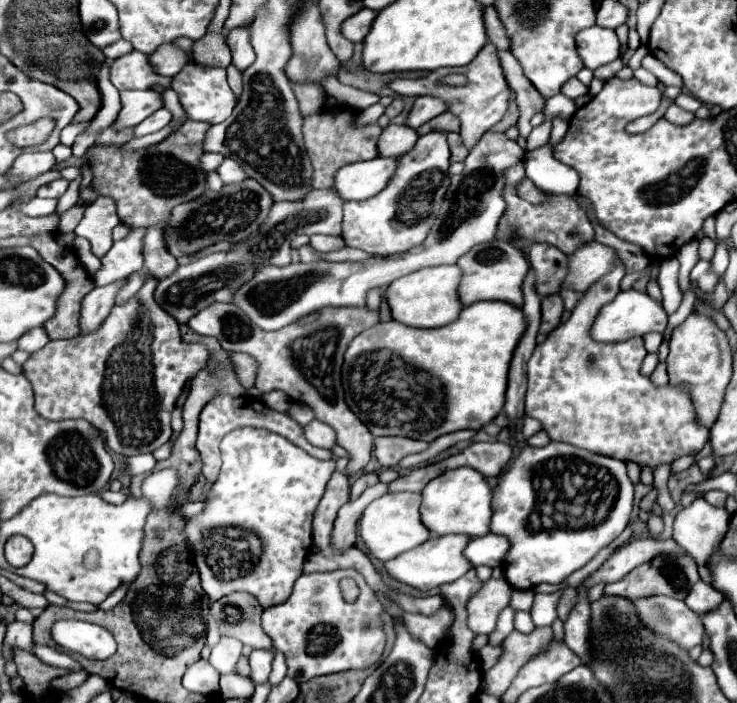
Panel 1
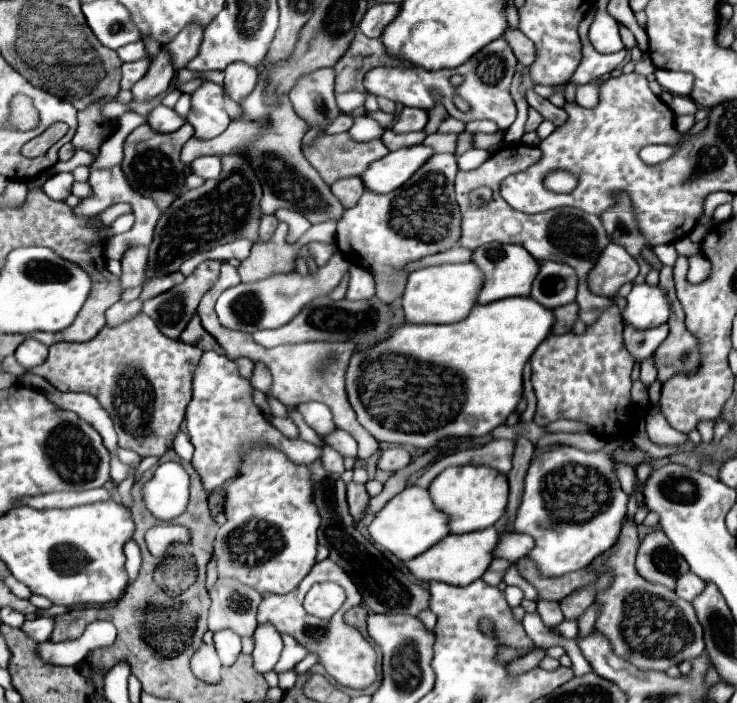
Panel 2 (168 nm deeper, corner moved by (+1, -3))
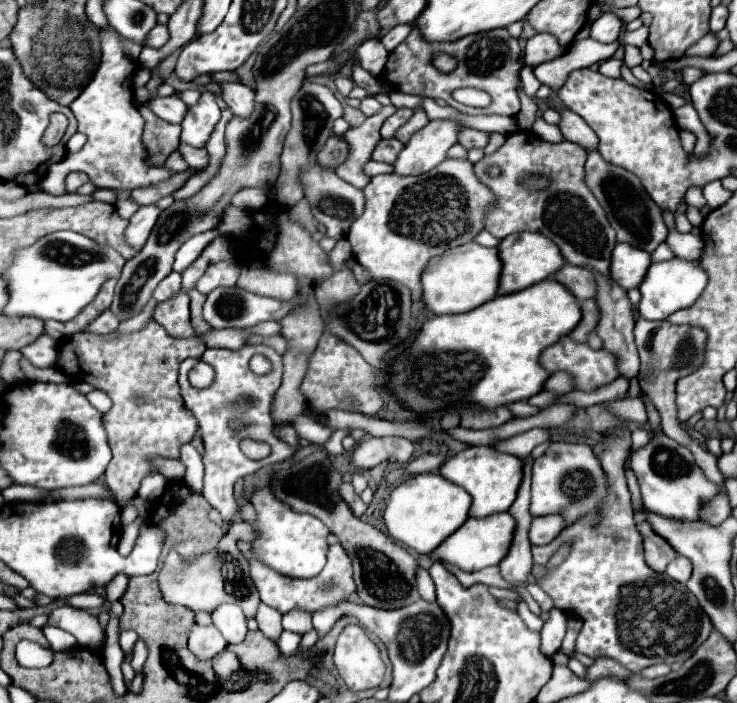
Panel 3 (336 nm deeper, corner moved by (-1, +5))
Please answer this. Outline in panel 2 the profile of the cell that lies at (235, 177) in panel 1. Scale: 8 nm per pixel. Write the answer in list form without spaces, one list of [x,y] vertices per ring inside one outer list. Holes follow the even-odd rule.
[[[199,156],[197,160],[191,162],[191,172],[195,172],[197,176],[209,180],[209,178],[215,178],[219,176],[219,158],[217,156]]]

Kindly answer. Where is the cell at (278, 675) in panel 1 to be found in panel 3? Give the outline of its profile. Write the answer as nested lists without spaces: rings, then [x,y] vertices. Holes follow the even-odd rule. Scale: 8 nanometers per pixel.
[[[287,612],[287,614],[283,614],[283,628],[303,636],[313,630],[313,624],[311,624],[311,618],[307,612]]]

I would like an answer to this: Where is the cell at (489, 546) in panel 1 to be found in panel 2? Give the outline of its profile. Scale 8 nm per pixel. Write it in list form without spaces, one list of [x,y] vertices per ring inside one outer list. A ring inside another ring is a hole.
[[[501,534],[499,538],[499,544],[493,552],[495,558],[503,556],[505,560],[511,560],[511,562],[517,562],[519,558],[527,556],[535,546],[535,540],[529,536],[529,534]]]

